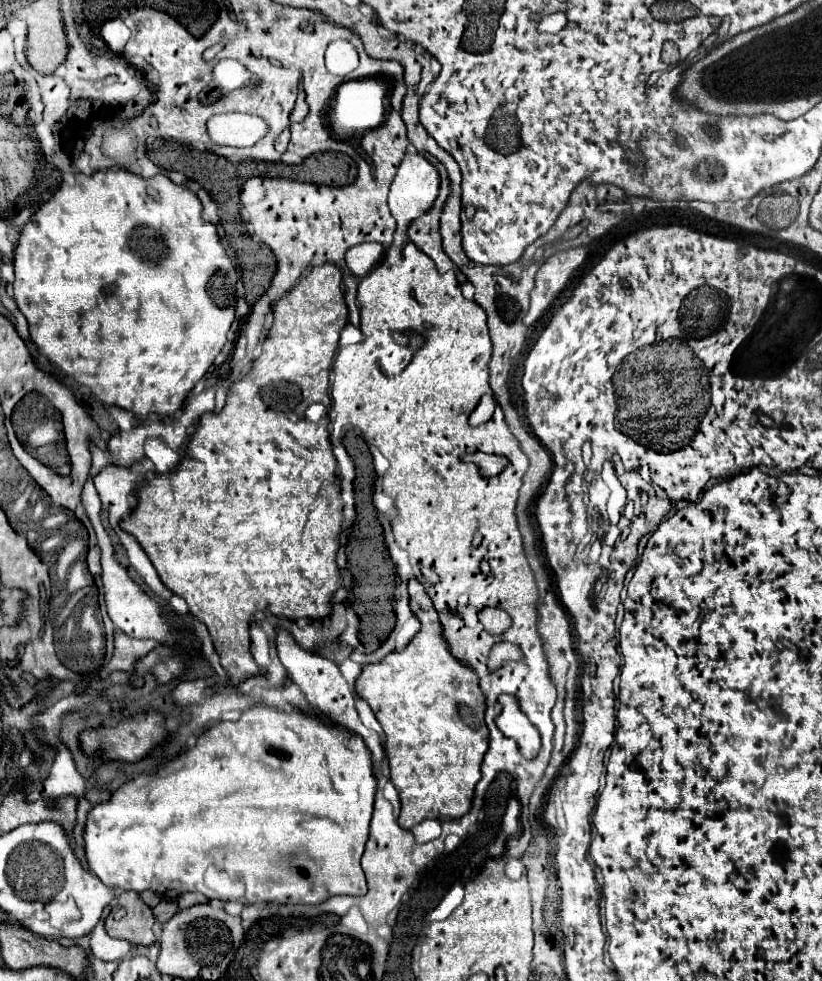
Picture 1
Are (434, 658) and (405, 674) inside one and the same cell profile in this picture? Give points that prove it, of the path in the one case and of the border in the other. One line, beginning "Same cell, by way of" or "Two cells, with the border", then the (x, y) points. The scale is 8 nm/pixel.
Same cell, by way of (420, 664)

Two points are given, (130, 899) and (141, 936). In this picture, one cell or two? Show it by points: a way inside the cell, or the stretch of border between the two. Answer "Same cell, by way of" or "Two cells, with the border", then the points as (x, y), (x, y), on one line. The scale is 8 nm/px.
Same cell, by way of (137, 918)

